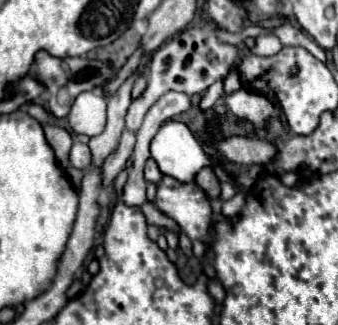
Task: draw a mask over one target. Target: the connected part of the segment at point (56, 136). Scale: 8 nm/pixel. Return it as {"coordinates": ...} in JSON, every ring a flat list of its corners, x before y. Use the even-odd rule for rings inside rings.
{"coordinates":[[53,124,43,126,43,130,45,130,45,138,47,138,49,146,53,148,53,152,55,152,55,156,57,156,57,160,59,160,61,168,67,168,69,148,71,148,71,144,73,144,73,140,71,140,69,132,65,132,63,128,53,126]]}

